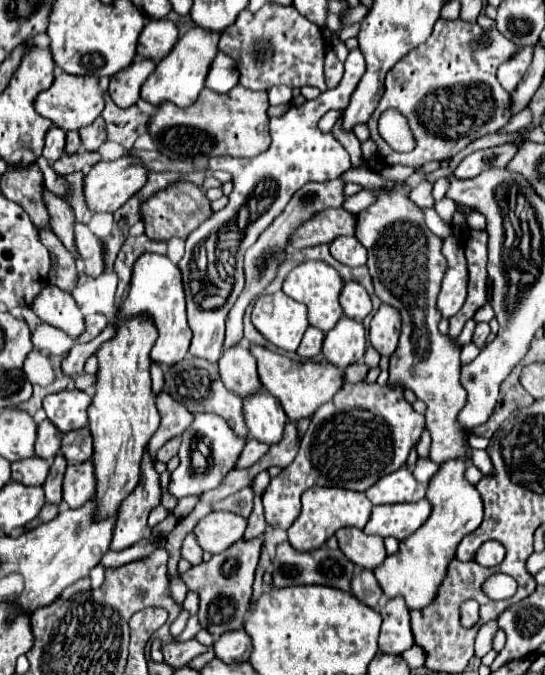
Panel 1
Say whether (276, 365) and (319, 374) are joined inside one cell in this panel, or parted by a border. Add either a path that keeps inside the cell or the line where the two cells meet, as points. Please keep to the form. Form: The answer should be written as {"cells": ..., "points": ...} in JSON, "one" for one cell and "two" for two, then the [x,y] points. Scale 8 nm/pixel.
{"cells":"one","points":[[298,391]]}

